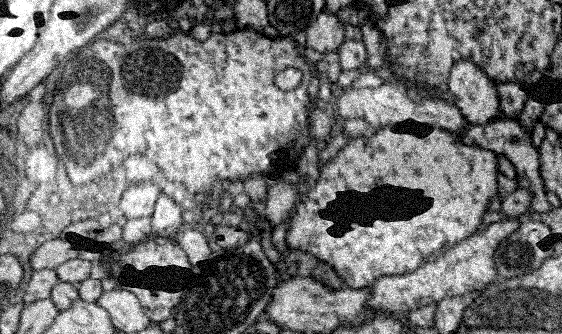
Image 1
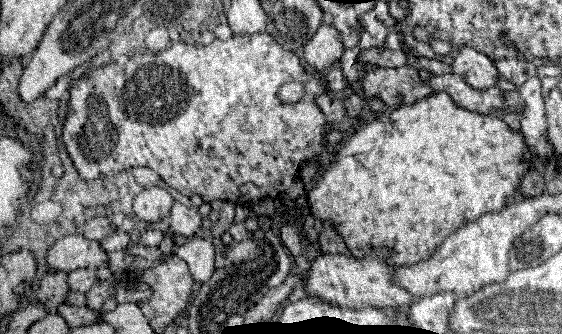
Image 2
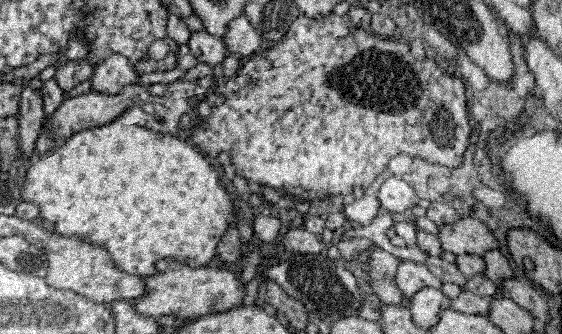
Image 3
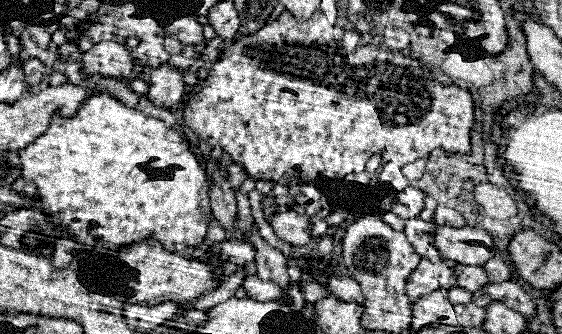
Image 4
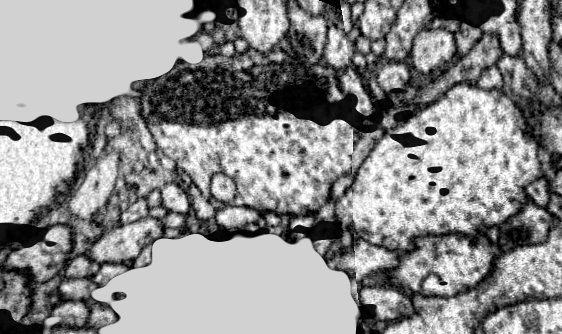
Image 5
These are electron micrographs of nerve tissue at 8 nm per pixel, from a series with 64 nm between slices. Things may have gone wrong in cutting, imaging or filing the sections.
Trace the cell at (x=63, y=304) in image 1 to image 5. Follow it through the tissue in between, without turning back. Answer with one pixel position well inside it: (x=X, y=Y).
(x=103, y=319)

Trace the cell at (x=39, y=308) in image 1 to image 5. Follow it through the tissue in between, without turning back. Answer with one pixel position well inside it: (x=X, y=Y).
(x=69, y=314)

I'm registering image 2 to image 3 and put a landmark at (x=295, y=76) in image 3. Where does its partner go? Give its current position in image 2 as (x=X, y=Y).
(x=247, y=89)

